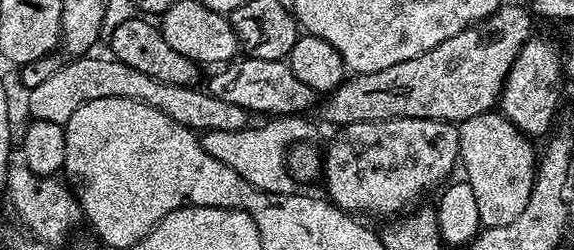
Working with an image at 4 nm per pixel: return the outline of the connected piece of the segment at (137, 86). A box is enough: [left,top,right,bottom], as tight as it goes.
[28,56,249,134]

